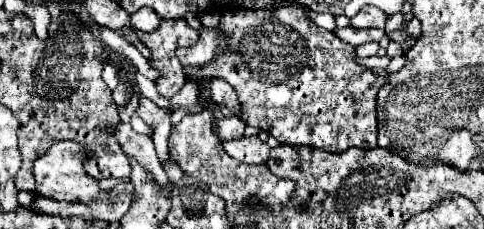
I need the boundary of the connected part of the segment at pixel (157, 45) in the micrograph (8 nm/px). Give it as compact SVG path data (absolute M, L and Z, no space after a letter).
M163 19L159 29L153 33L137 31L139 39L151 49L151 65L159 69L157 91L161 97L171 99L185 83L183 67L175 51L183 45L191 47L199 41L199 33L187 25L185 19Z

